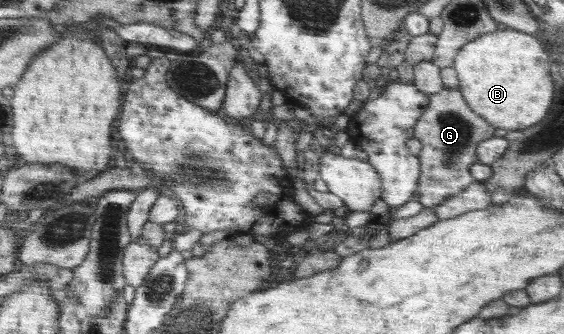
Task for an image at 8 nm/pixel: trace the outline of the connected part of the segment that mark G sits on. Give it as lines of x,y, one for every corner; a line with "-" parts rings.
443,88
439,93
428,94
429,103
423,110
421,117
415,123
413,138
421,142
422,148
417,157
420,159
420,178
416,192
419,194
417,201
425,208
441,205
448,197
463,191
475,180
470,174
470,167
478,161
477,146
482,141
493,137
496,127
478,116
466,103
463,94
458,88

